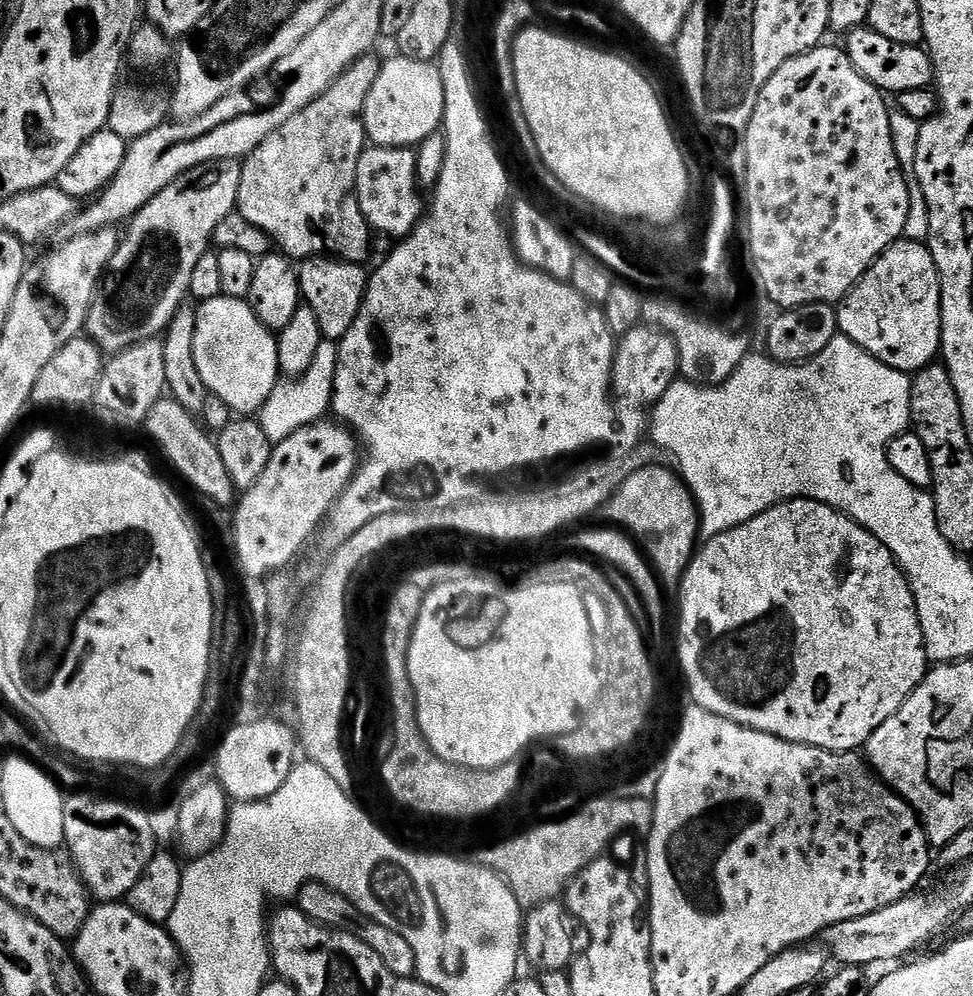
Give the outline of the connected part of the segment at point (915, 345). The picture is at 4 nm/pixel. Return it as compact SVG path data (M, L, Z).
M896 240L877 260L870 270L844 295L836 308L836 326L864 351L896 372L915 374L937 359L942 334L940 313L940 279L938 266L930 254L927 243L919 240Z

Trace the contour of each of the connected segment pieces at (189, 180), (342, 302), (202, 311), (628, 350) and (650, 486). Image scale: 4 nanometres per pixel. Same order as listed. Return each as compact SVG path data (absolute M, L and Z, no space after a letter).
M219 160L198 166L182 174L166 190L162 190L139 214L132 217L127 225L128 233L123 233L118 250L108 264L96 297L88 311L86 335L105 354L115 354L134 346L143 340L159 337L174 318L174 314L185 303L190 286L190 274L198 258L210 251L210 241L218 222L226 214L237 211L236 199L240 185L240 160Z
M314 256L299 265L300 294L303 303L318 314L318 326L322 326L325 341L338 342L354 326L358 310L368 288L369 273L359 264L348 264L326 256Z
M221 295L196 308L194 362L211 395L222 398L234 414L256 414L270 398L282 373L277 337L254 314L247 300Z
M641 326L619 337L612 363L612 391L617 401L628 406L655 406L678 378L680 350L674 337L656 326Z
M651 464L648 468L637 468L620 483L616 493L604 503L602 516L609 520L605 520L609 525L623 530L636 541L650 561L656 579L665 589L679 589L680 583L684 580L684 572L698 551L700 510L696 506L696 500L692 497L692 491L688 489L688 485L671 467Z

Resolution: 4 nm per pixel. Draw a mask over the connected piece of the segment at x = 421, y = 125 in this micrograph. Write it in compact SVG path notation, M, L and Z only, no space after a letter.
M393 55L393 60L384 60L380 66L370 94L366 94L364 107L364 135L378 148L412 148L419 146L426 137L434 134L444 122L444 95L442 94L442 74L432 62L418 62L405 56Z

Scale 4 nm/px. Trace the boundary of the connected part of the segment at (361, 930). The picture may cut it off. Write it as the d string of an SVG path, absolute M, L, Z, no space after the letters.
M317 880L304 884L294 904L302 910L302 914L306 914L306 918L310 918L314 923L324 928L345 932L366 942L366 946L370 946L370 950L374 950L374 954L378 954L378 958L386 962L386 970L399 976L416 976L416 955L410 942L406 942L403 932L390 930L390 926L382 926L382 922L371 920L366 913L358 910L358 906L354 906L354 902L350 902L350 898L338 894L338 890L334 890L331 884L323 884Z

